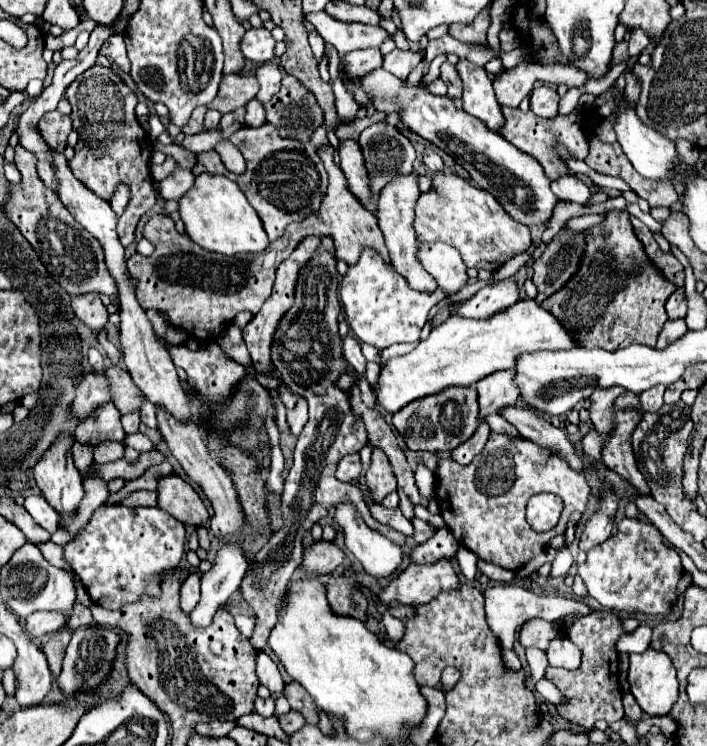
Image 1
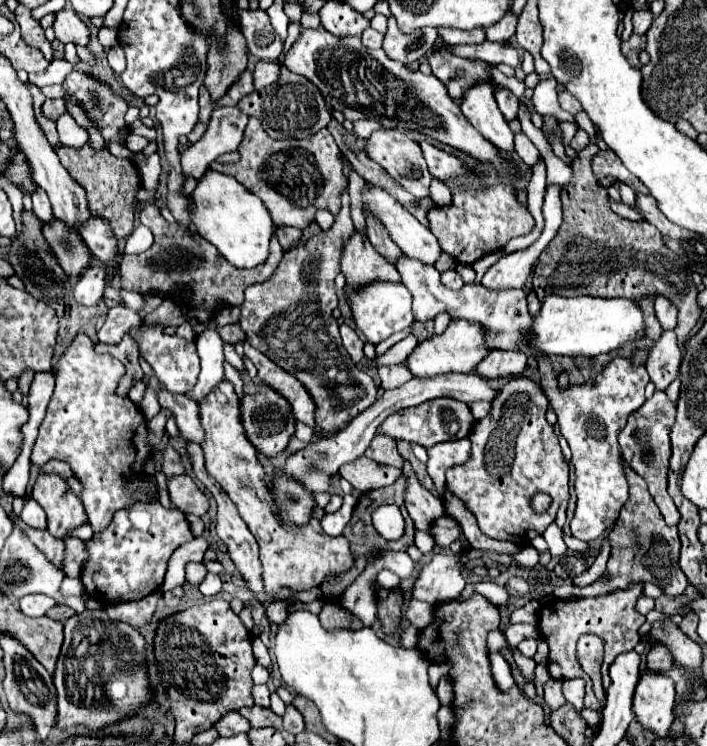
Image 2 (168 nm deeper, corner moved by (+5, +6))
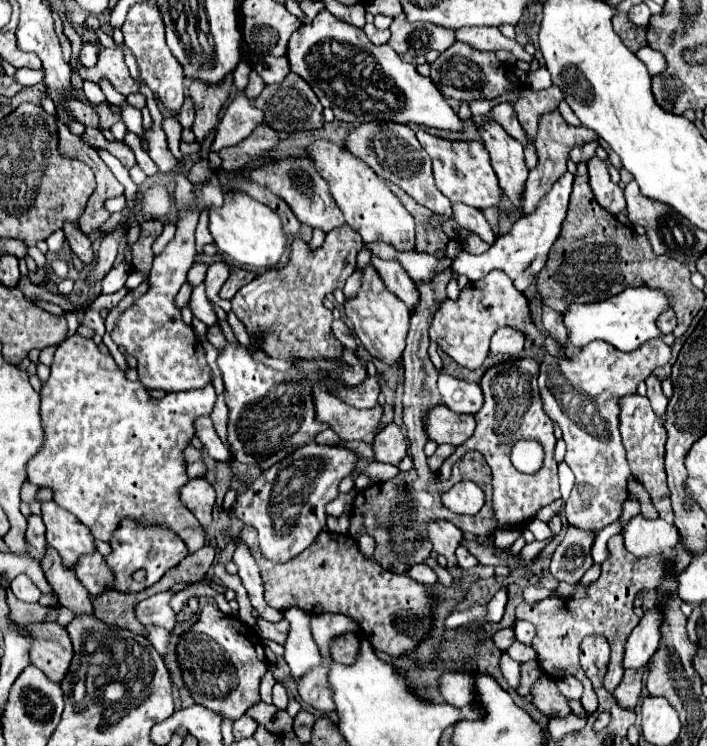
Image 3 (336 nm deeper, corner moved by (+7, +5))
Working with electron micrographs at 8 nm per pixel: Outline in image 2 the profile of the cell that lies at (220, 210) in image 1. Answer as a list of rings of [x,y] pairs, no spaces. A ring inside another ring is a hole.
[[[206,170],[196,190],[190,194],[190,218],[198,234],[218,248],[218,252],[236,268],[254,268],[268,258],[268,242],[272,238],[272,220],[262,200],[248,192],[238,180]]]

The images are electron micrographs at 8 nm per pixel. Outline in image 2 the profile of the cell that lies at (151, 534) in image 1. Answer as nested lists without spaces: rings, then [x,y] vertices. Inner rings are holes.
[[[136,502],[126,506],[114,512],[104,532],[94,532],[94,538],[84,542],[88,552],[82,570],[84,592],[102,604],[140,600],[162,586],[170,556],[192,538],[190,522],[178,510],[166,510],[160,502]]]

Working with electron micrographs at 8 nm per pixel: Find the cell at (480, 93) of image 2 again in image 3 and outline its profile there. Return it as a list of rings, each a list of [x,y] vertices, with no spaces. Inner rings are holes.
[[[494,121],[480,129],[480,137],[490,153],[492,167],[500,179],[500,187],[514,207],[522,207],[522,193],[528,179],[528,167],[524,163],[524,147]]]

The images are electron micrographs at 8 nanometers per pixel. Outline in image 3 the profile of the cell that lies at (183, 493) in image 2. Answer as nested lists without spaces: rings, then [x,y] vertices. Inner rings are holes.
[[[204,477],[190,479],[180,491],[180,499],[196,515],[202,527],[208,527],[212,523],[212,509],[216,503],[216,493],[214,493],[214,487]]]

